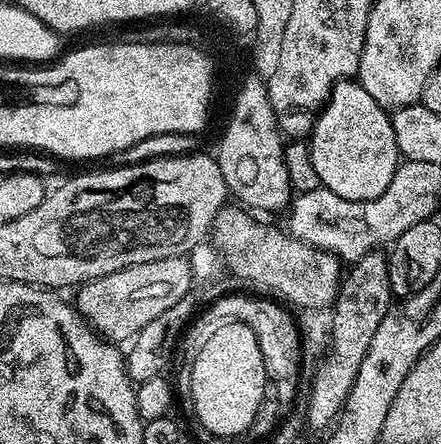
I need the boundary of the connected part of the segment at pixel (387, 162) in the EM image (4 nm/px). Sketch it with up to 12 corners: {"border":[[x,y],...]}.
{"border":[[336,83],[310,136],[319,186],[370,201],[402,162],[391,114]]}

